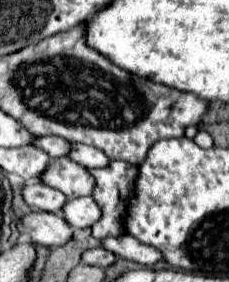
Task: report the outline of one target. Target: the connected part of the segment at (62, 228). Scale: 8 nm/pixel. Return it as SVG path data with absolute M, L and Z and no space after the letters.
M30 213L22 217L22 231L32 237L36 245L60 247L74 235L74 227L58 213Z

